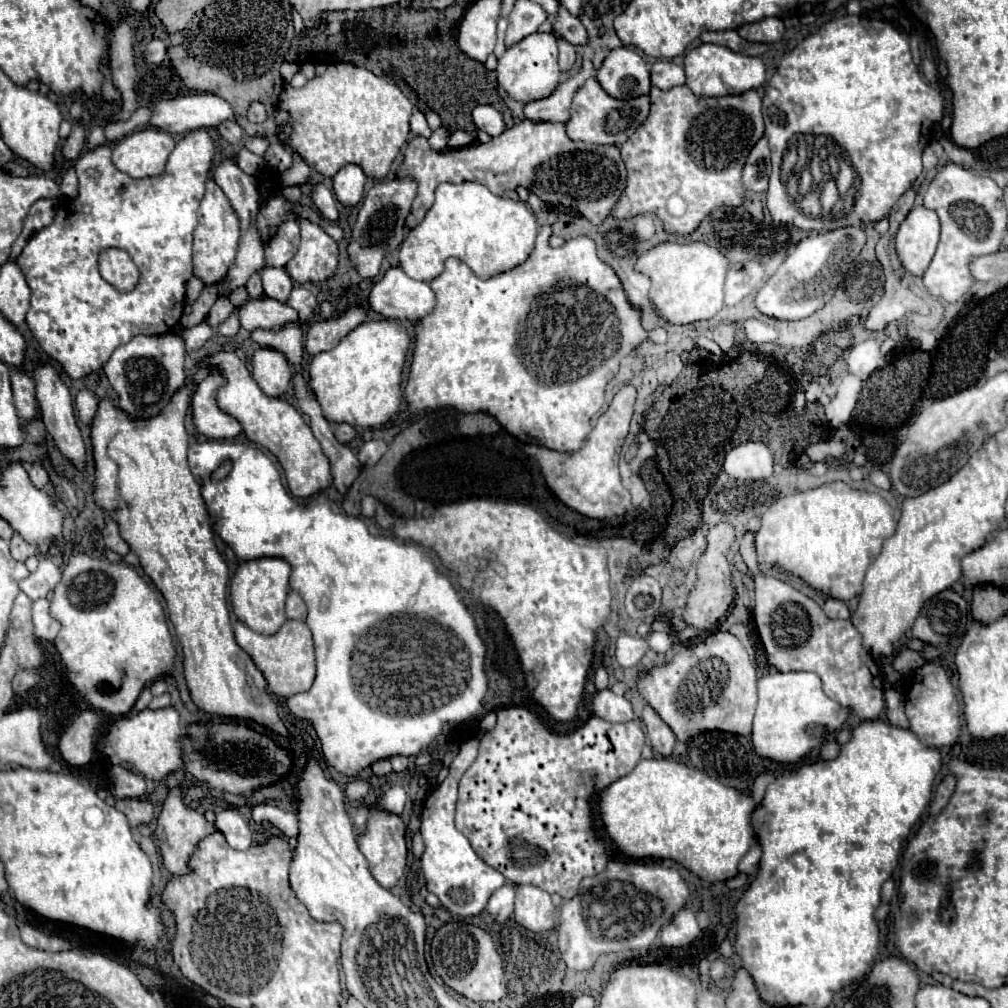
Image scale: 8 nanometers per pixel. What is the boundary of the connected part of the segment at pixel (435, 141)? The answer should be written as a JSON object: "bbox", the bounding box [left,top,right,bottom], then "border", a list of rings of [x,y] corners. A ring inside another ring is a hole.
{"bbox":[427,128,449,152],"border":[[[439,128],[439,130],[435,130],[435,132],[427,138],[427,142],[431,144],[431,148],[435,148],[437,152],[441,152],[441,150],[447,148],[447,140],[449,140],[449,130],[447,130],[447,128]]]}

